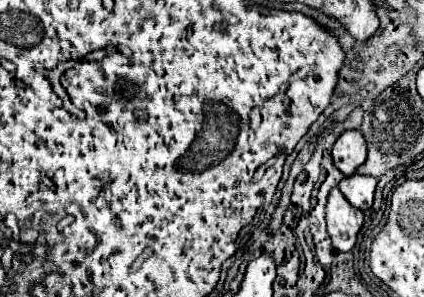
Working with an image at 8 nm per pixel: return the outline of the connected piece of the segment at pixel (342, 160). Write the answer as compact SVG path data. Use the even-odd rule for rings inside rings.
M359 130L343 132L333 144L333 164L343 176L351 176L365 162L367 146Z

